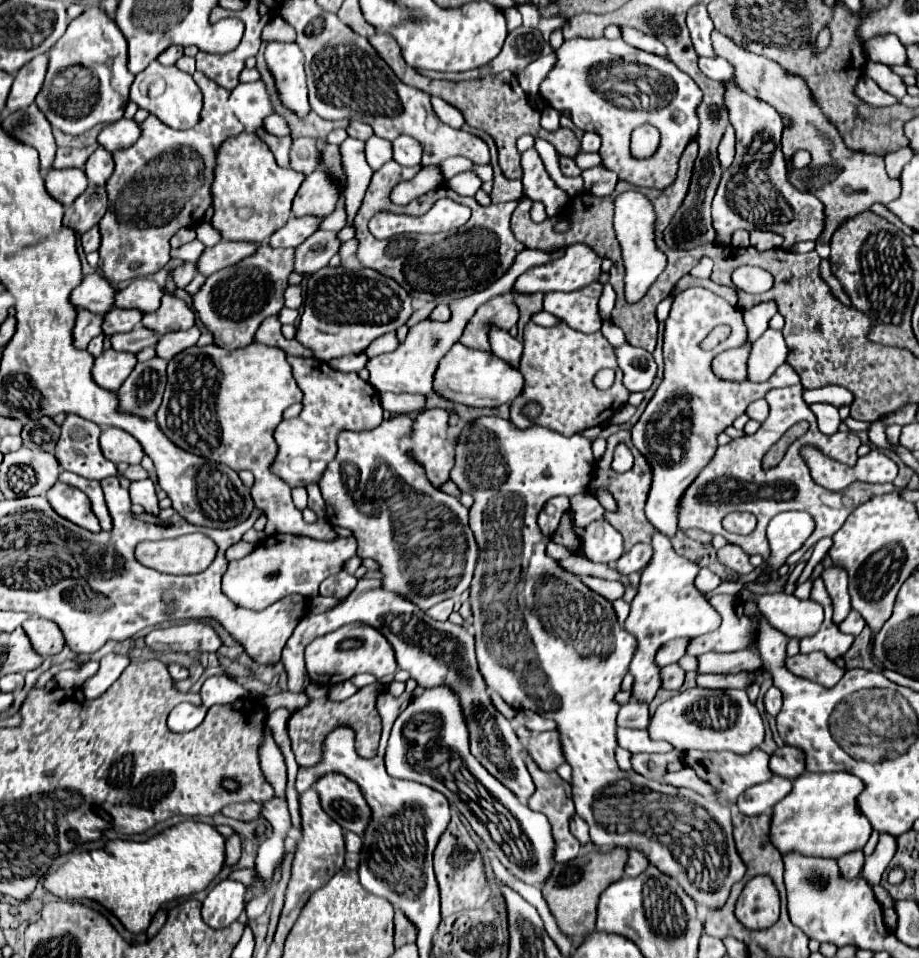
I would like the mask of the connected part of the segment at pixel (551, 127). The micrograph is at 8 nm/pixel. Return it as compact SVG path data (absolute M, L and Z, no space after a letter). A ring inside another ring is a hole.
M546 108L541 114L541 126L550 132L555 131L560 126L561 113L553 108Z

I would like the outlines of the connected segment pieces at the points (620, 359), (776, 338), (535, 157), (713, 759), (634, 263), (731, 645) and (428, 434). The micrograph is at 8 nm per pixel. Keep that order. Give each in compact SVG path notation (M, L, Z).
M603 321L601 333L605 335L615 335L617 339L611 341L611 345L615 347L615 355L617 355L617 363L623 369L623 383L629 391L647 391L657 375L657 363L653 359L653 355L645 349L637 349L633 345L629 345L623 337L623 331L619 327L615 327L611 321Z
M767 329L751 347L747 359L747 377L749 381L767 381L775 369L787 359L787 343L781 331Z
M535 149L521 155L523 165L523 195L531 201L541 201L549 217L556 216L564 206L564 190L560 189L545 171L545 165Z
M753 749L753 751L747 753L747 755L737 755L737 753L731 753L731 751L701 753L701 755L695 757L695 755L685 753L685 765L691 767L691 769L695 769L695 773L697 773L703 781L707 781L709 785L713 785L713 787L717 787L717 789L721 791L719 801L721 801L723 805L737 801L737 797L739 797L741 793L745 793L751 785L759 785L759 783L763 783L763 781L767 781L767 779L773 777L773 773L771 773L771 769L769 769L769 755L767 755L765 751L761 751L761 749Z
M637 191L621 193L615 199L615 233L623 247L625 261L625 297L629 303L639 301L667 265L665 253L655 245L655 211L651 201Z
M713 595L709 601L715 607L715 611L721 615L721 627L707 635L691 639L687 647L689 655L699 657L709 651L719 651L719 653L739 651L757 643L757 635L753 631L751 621L743 615L743 605L739 597Z
M425 409L417 415L417 419L413 421L413 431L407 439L403 439L403 447L407 449L409 457L415 459L419 465L425 467L427 479L431 481L431 485L435 485L437 489L441 489L441 485L445 481L449 481L449 471L455 465L455 445L457 445L457 437L449 437L447 433L449 429L449 415L443 409Z

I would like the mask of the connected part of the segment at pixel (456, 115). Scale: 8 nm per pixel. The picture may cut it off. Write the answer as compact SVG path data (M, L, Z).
M431 97L431 103L433 103L433 109L435 109L437 117L439 117L443 123L447 123L447 125L451 125L451 127L463 127L465 119L463 119L463 115L461 115L459 109L455 109L453 105L449 105L447 101L443 101L443 99L439 99L439 97Z

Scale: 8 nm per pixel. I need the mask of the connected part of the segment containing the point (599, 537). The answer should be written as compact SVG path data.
M605 519L591 521L585 527L583 553L595 563L615 563L623 553L623 537Z

